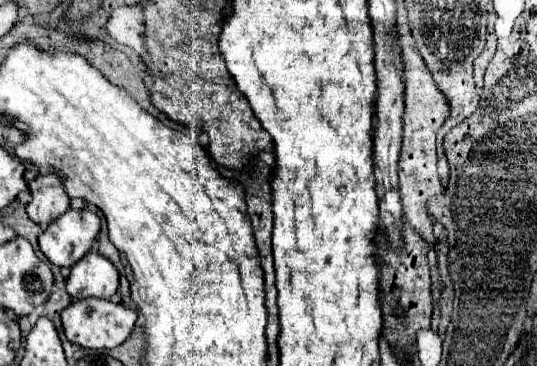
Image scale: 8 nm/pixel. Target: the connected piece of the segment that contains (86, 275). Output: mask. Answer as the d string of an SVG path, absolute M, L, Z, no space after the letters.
M89 251L83 259L79 259L73 267L71 267L71 275L67 277L67 293L73 299L85 299L85 297L101 297L101 299L109 299L119 287L119 271L117 267L103 257L99 251Z

